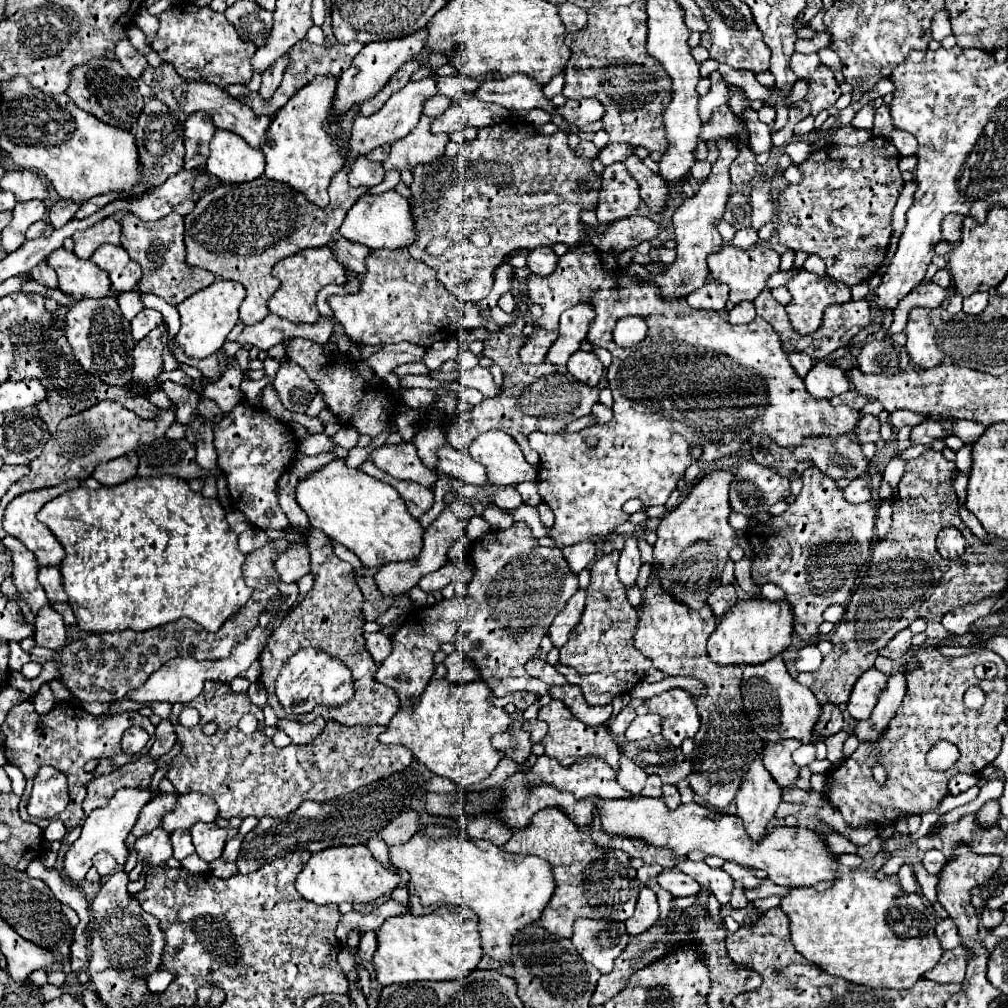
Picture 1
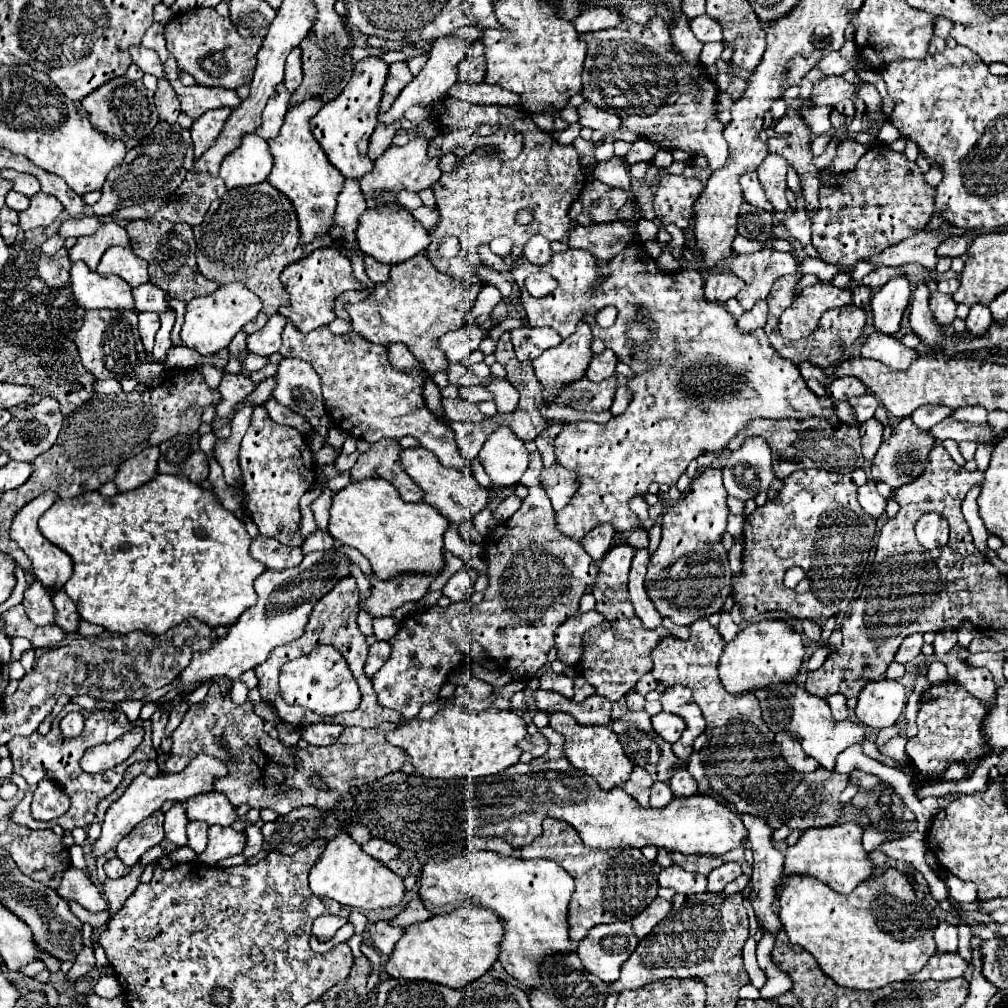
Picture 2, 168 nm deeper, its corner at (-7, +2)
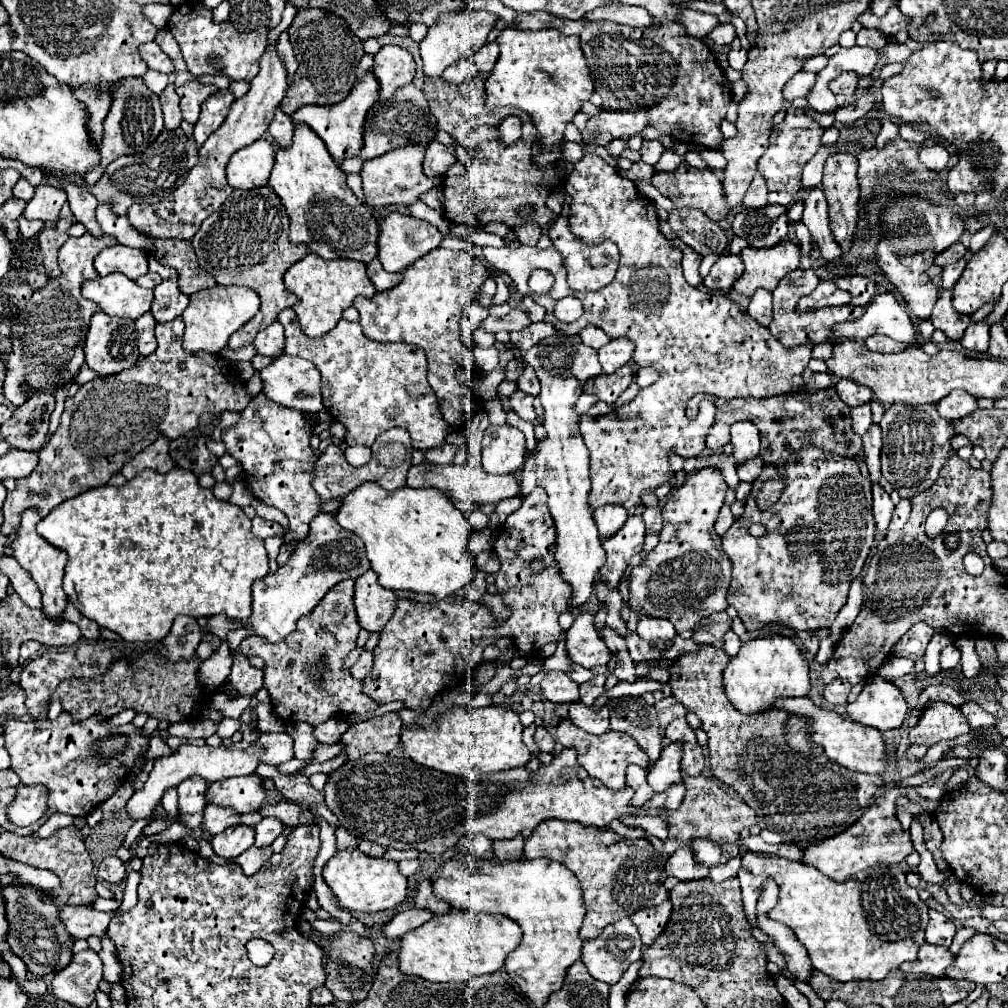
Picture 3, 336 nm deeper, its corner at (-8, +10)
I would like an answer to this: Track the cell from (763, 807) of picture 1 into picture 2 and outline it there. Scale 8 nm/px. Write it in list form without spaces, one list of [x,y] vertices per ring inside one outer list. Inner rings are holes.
[[[742,815],[742,821],[744,821],[744,827],[748,829],[748,841],[750,841],[750,849],[754,851],[754,867],[752,867],[752,905],[754,905],[754,911],[756,911],[756,917],[758,921],[764,925],[764,931],[772,931],[776,935],[776,931],[780,929],[780,919],[778,915],[770,909],[772,901],[774,901],[774,887],[780,879],[780,873],[782,873],[782,853],[774,847],[774,841],[772,841],[772,833],[774,829],[770,829],[770,825],[766,823],[766,819],[762,817],[754,817],[754,815]]]

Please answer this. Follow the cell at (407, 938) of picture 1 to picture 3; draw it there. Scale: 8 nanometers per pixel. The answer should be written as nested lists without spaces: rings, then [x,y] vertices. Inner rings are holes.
[[[455,911],[433,917],[419,929],[413,929],[401,937],[399,969],[401,973],[421,977],[425,981],[437,983],[457,983],[471,981],[479,975],[497,973],[505,957],[521,943],[521,929],[515,921],[505,915]]]

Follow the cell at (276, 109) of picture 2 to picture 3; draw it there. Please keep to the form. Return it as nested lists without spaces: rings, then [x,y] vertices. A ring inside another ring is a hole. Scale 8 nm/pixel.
[[[277,109],[275,117],[269,125],[269,133],[279,147],[291,145],[291,141],[293,141],[293,121],[291,121],[291,117],[281,113],[281,109]]]

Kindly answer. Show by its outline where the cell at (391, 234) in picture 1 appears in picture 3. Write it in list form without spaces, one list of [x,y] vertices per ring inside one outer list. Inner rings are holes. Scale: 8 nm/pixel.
[[[389,213],[381,221],[381,235],[379,235],[379,261],[383,269],[391,273],[399,273],[407,269],[411,263],[415,263],[419,257],[427,255],[429,251],[441,247],[443,235],[437,231],[437,227],[429,225],[423,219],[415,219],[411,215],[401,215],[401,213]]]

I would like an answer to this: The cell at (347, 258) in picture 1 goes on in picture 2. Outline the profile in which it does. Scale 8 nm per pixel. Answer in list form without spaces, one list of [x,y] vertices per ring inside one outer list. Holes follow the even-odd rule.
[[[364,257],[364,269],[366,269],[366,275],[368,275],[374,283],[386,281],[386,279],[388,279],[388,271],[390,271],[388,265],[382,265],[380,261],[374,261],[374,257]]]

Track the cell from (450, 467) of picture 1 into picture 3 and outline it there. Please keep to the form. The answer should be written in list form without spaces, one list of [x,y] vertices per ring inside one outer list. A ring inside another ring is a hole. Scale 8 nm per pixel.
[[[285,309],[279,315],[279,323],[285,327],[285,353],[287,355],[299,355],[307,361],[311,361],[323,375],[323,405],[325,409],[345,425],[347,435],[345,443],[349,447],[353,445],[367,445],[371,447],[373,441],[391,427],[403,427],[411,435],[411,445],[415,449],[433,449],[441,447],[447,437],[447,423],[439,411],[437,397],[427,383],[427,359],[425,353],[415,345],[403,345],[403,343],[377,343],[369,341],[359,323],[349,323],[341,319],[335,329],[331,329],[321,339],[307,339],[305,333],[299,329],[297,317],[293,309]]]

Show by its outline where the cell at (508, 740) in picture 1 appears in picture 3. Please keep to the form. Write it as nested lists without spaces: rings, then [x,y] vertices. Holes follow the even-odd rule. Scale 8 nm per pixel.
[[[537,727],[535,743],[539,745],[539,749],[543,753],[555,753],[555,739],[553,739],[553,735],[545,727]]]

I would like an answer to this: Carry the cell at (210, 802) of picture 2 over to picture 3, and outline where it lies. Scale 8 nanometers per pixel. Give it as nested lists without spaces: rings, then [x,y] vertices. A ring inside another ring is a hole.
[[[259,775],[215,781],[207,789],[207,799],[211,803],[233,807],[237,813],[259,811],[265,797],[267,797],[267,789],[263,787],[263,779]]]

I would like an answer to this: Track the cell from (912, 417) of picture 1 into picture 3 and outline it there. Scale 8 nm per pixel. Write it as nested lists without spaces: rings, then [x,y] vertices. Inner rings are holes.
[[[955,389],[947,397],[943,397],[937,403],[937,407],[939,407],[941,417],[961,419],[977,409],[977,399],[971,397],[971,393],[963,393],[963,389]]]

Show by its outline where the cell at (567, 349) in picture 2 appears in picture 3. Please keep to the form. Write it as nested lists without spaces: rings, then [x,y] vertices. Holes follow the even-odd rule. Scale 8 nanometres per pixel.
[[[571,337],[571,339],[575,353],[571,353],[571,365],[565,371],[565,375],[557,375],[555,357],[553,359],[541,357],[541,343],[533,345],[533,349],[529,349],[527,353],[521,353],[525,363],[529,363],[535,369],[541,381],[539,399],[545,409],[541,423],[547,431],[545,439],[537,443],[535,451],[525,461],[525,469],[521,477],[521,493],[531,493],[535,487],[543,487],[549,495],[549,511],[557,529],[555,563],[559,567],[563,581],[567,581],[573,587],[573,595],[567,607],[569,611],[587,603],[587,599],[593,593],[593,579],[599,573],[599,569],[605,565],[605,553],[593,521],[593,511],[587,505],[587,497],[591,491],[591,475],[589,475],[589,453],[579,433],[581,415],[573,413],[579,395],[583,393],[585,381],[599,375],[603,369],[599,365],[595,349],[585,347],[579,337]],[[547,363],[553,365],[553,369],[547,369]]]

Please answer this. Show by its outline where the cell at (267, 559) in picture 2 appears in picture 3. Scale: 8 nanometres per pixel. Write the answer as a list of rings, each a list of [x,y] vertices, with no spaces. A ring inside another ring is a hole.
[[[255,517],[253,519],[253,527],[251,527],[251,533],[255,535],[255,537],[259,537],[259,539],[267,539],[267,537],[273,537],[273,535],[277,535],[281,531],[281,527],[277,525],[277,523],[273,523],[273,521],[265,521],[265,519],[261,519],[261,517]]]

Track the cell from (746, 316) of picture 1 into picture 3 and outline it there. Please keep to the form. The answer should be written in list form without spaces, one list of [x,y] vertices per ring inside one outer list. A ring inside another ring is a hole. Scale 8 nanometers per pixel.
[[[757,289],[755,295],[751,297],[749,303],[749,311],[747,311],[757,323],[761,323],[763,327],[767,327],[773,319],[773,297],[771,291],[767,289]]]

